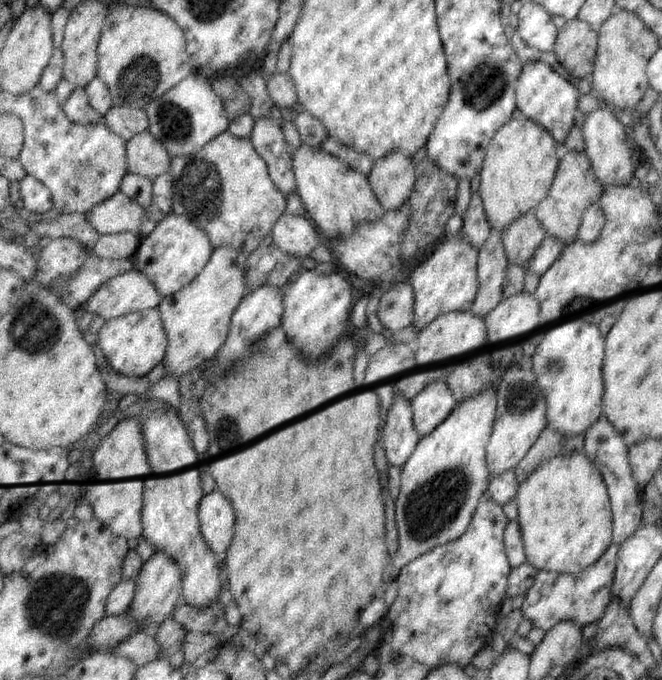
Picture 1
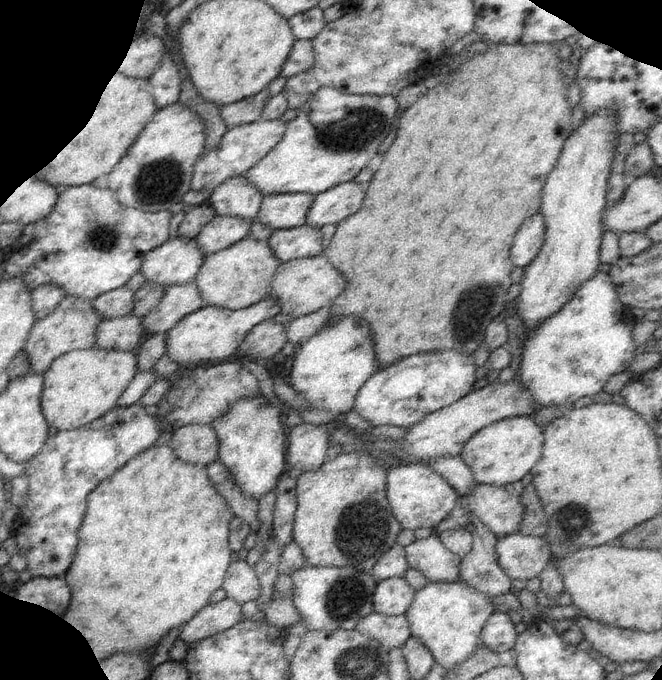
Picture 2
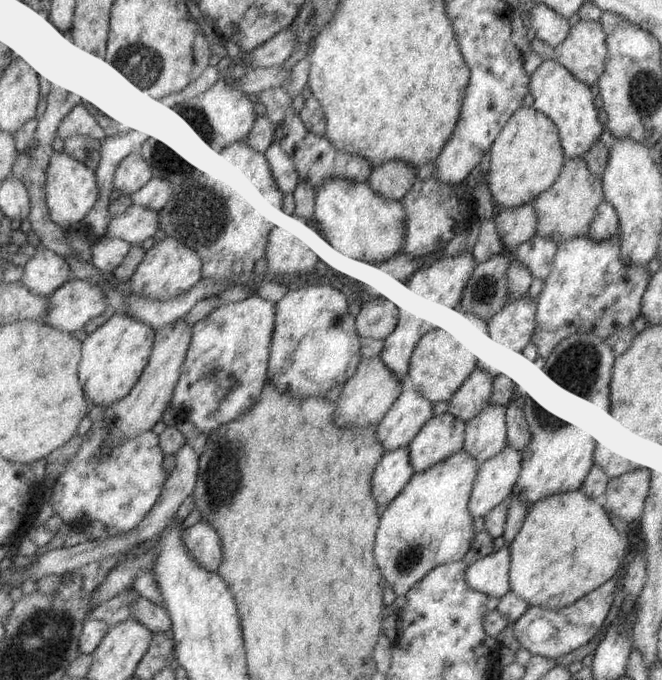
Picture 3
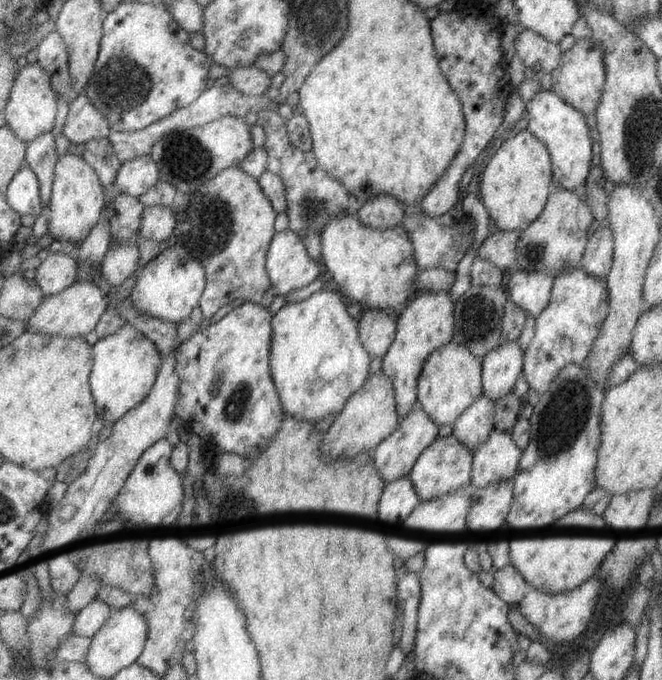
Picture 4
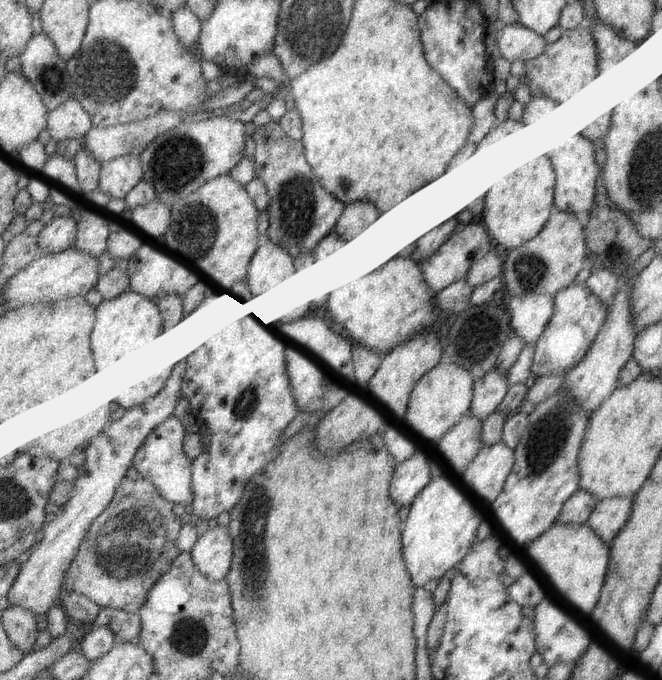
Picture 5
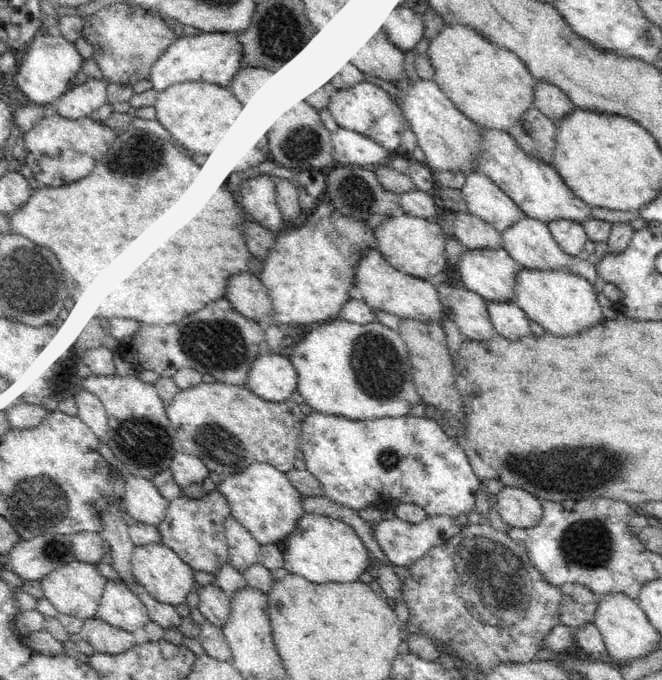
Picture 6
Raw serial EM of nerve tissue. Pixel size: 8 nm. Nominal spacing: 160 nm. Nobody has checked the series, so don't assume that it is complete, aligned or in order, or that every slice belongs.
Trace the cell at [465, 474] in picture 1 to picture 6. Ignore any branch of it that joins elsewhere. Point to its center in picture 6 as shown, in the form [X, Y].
[562, 304]

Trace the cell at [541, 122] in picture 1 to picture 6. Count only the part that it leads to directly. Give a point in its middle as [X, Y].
[215, 57]

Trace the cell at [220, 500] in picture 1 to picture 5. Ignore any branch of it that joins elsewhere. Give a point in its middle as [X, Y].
[213, 555]

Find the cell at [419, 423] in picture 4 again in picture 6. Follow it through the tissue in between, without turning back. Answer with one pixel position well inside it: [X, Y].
[470, 312]

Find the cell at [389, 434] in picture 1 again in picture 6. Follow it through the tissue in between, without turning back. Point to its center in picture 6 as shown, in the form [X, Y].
[508, 319]

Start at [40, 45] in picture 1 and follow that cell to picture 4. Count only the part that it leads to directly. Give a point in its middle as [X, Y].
[33, 103]

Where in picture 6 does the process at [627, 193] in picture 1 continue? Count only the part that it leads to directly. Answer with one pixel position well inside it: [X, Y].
[366, 109]

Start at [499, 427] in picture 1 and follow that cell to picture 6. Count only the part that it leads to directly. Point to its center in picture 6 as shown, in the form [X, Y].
[529, 242]

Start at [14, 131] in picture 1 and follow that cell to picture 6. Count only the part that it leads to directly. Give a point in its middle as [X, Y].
[103, 637]

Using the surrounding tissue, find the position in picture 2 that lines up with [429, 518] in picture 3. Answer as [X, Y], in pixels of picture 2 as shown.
[333, 142]

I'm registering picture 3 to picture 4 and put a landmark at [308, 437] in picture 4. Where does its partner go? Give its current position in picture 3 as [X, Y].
[299, 426]

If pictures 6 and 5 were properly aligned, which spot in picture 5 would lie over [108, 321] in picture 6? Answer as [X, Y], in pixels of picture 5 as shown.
[305, 107]

